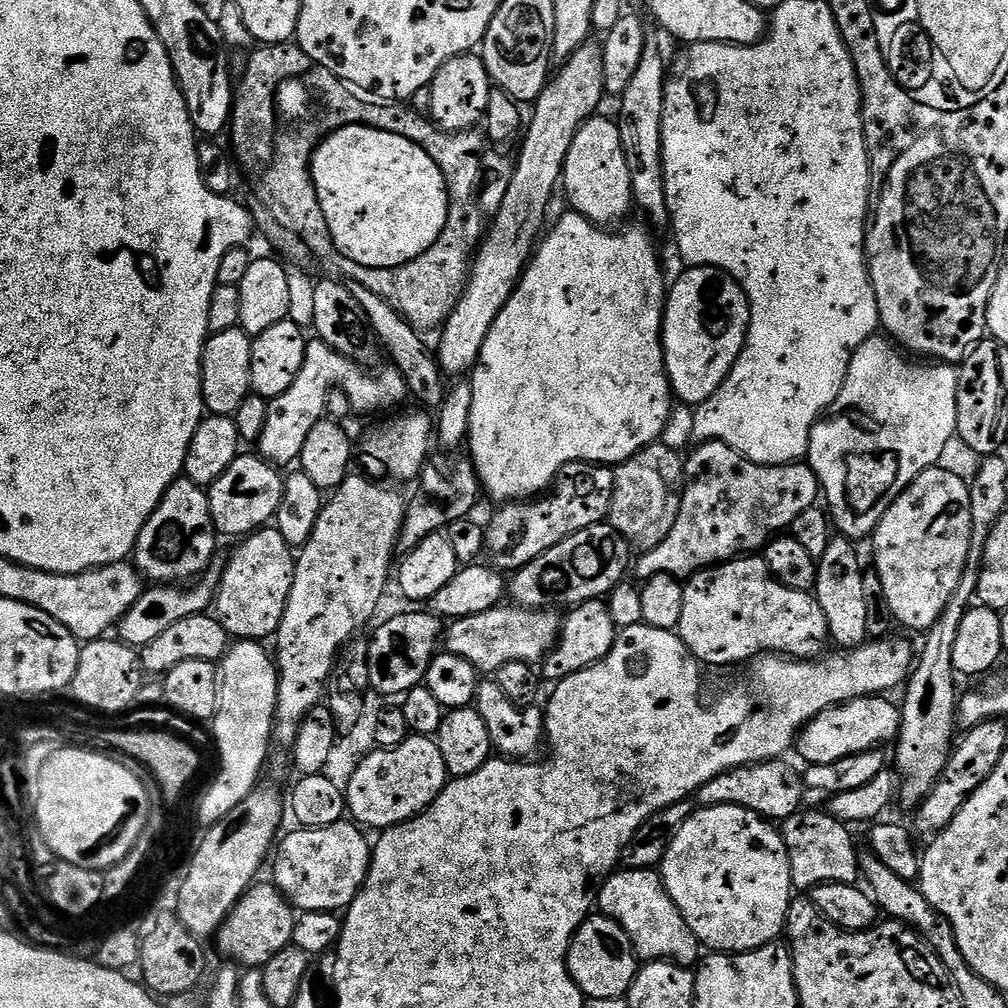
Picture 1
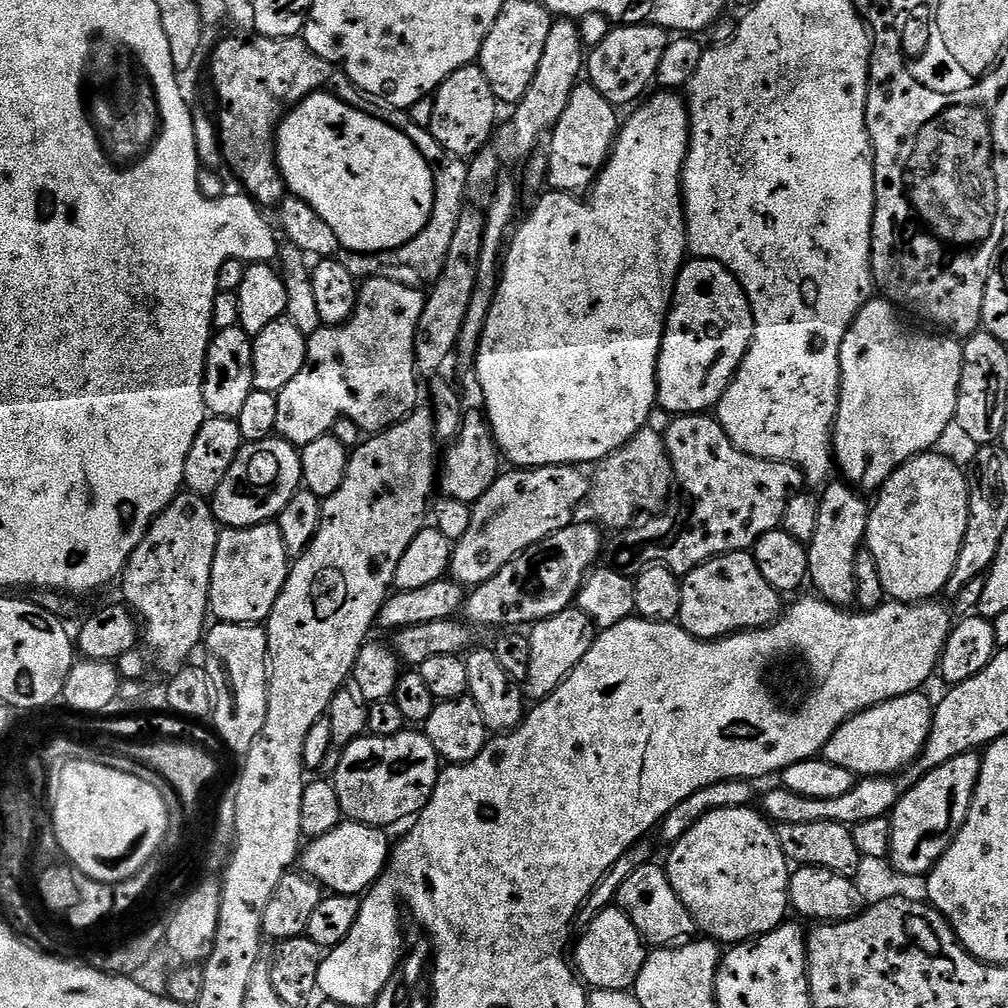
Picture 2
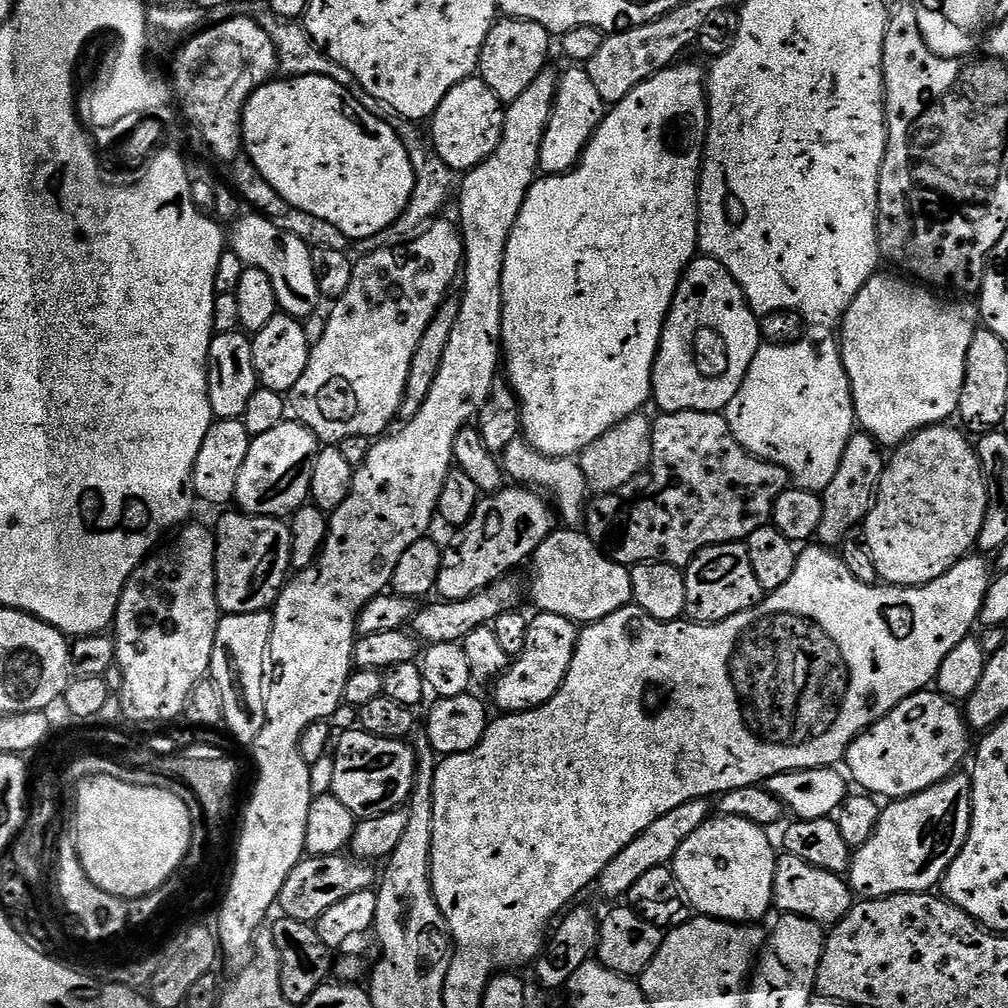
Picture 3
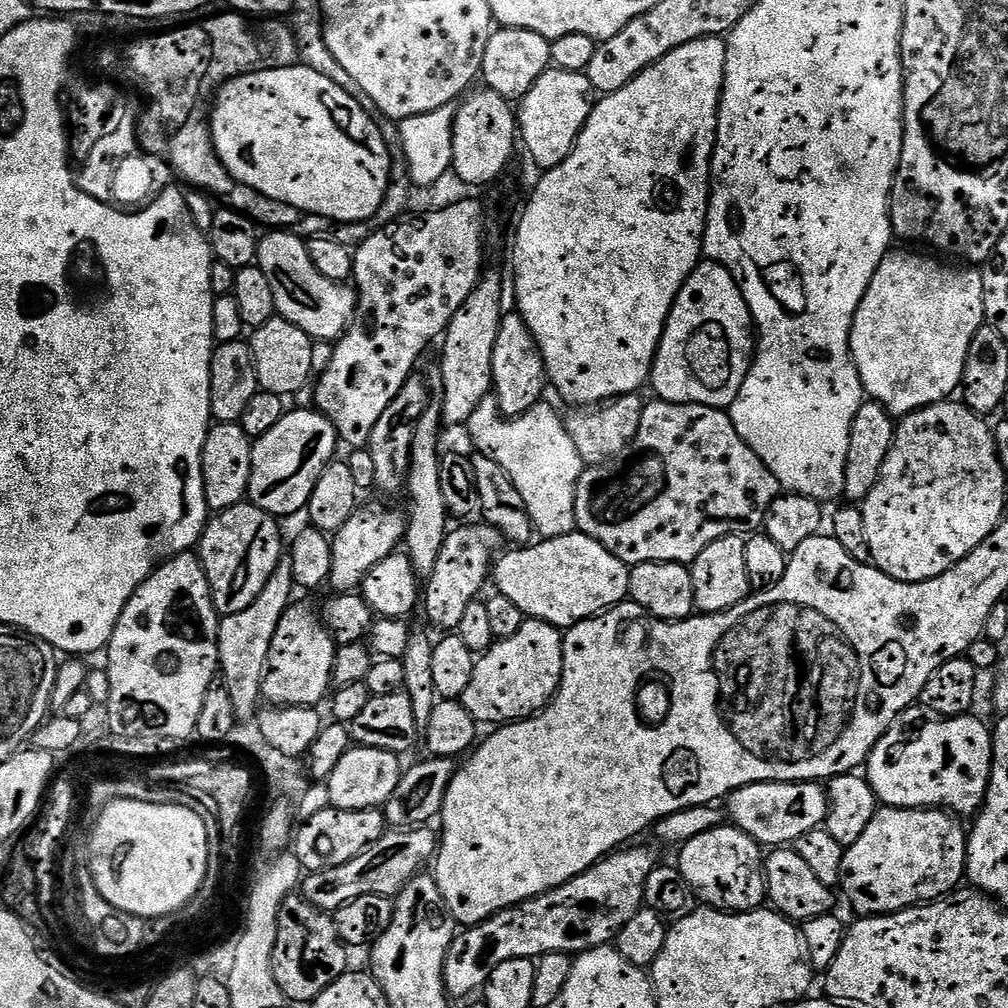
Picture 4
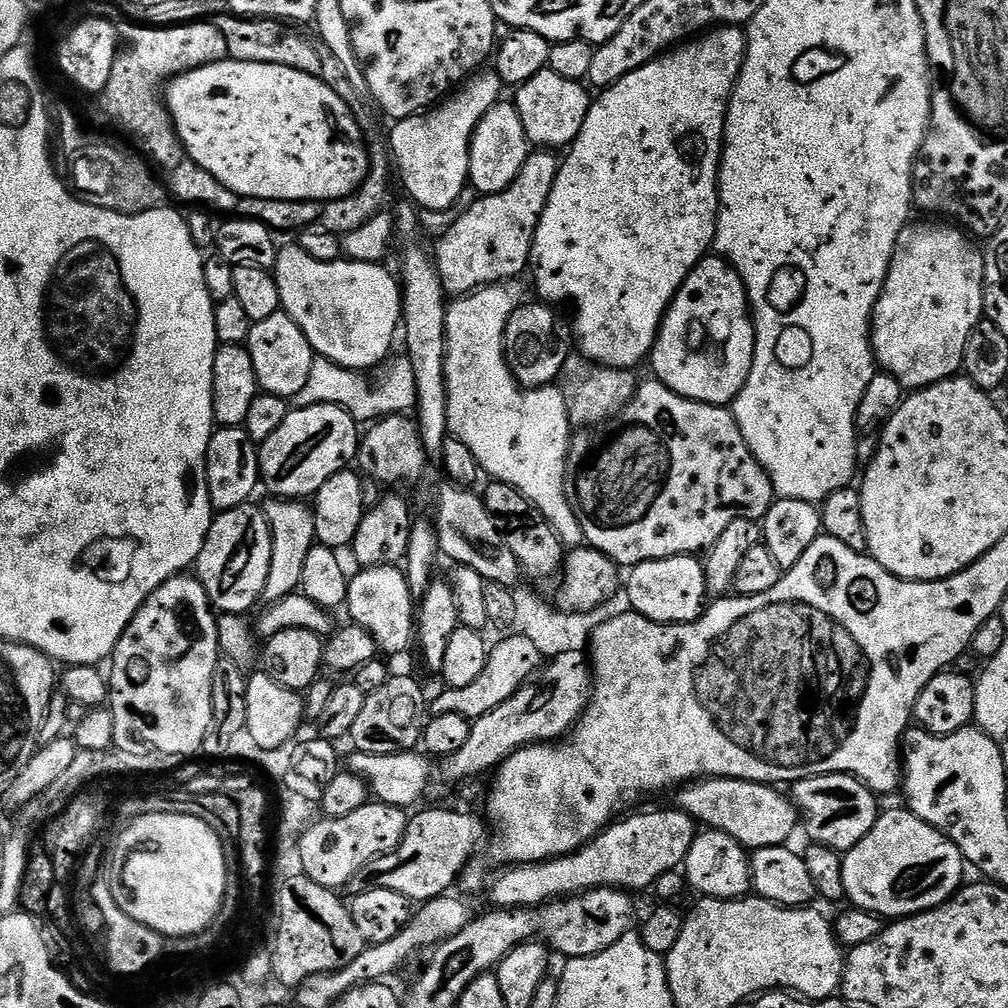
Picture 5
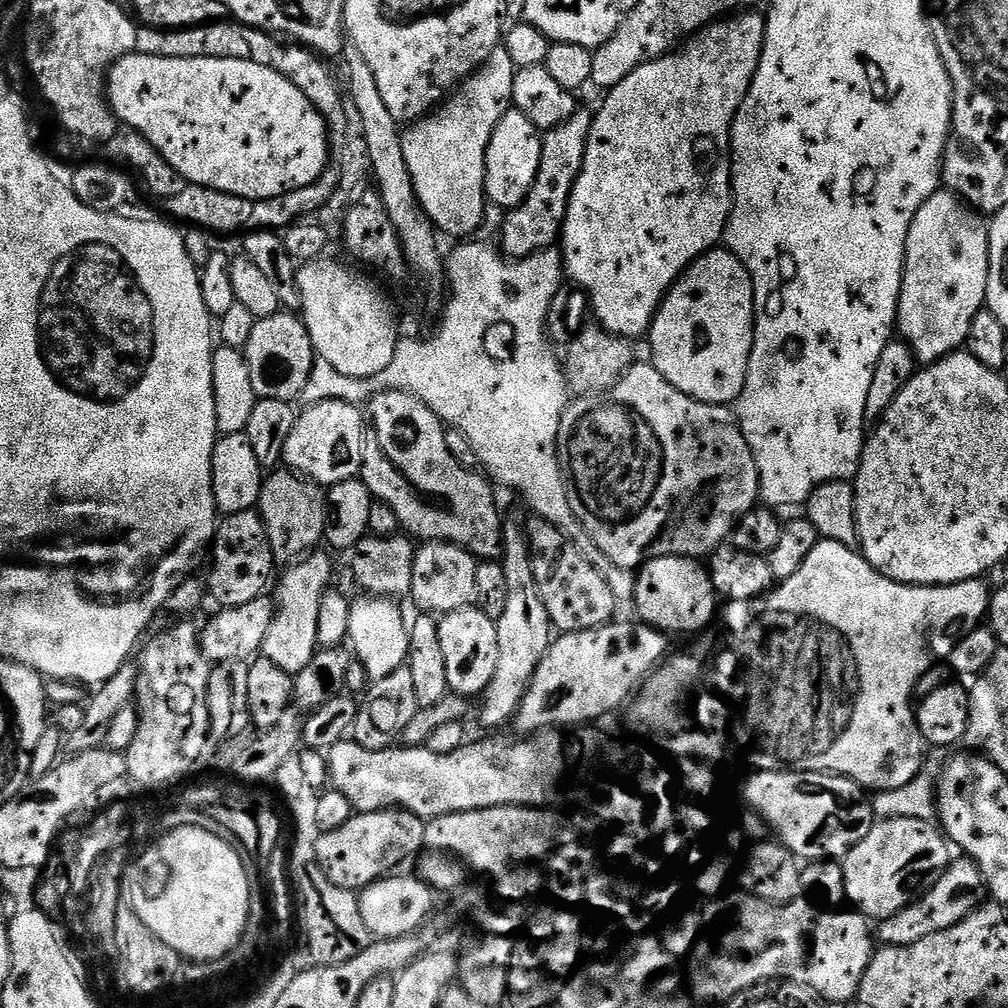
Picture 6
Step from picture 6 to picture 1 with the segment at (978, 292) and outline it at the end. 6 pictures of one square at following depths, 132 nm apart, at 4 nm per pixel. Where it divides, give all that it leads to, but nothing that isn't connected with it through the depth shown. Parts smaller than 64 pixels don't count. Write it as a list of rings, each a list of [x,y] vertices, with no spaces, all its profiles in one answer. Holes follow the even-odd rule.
[[[880,334],[871,336],[866,342],[862,342],[862,346],[858,346],[856,348],[856,353],[852,355],[852,361],[850,362],[848,373],[846,374],[846,382],[842,386],[838,398],[828,407],[826,415],[816,421],[816,424],[812,427],[812,433],[810,434],[806,463],[809,468],[814,470],[814,474],[817,478],[820,479],[822,496],[825,501],[828,499],[829,505],[827,504],[827,507],[830,509],[830,515],[834,521],[835,527],[839,530],[841,535],[844,535],[853,542],[861,542],[860,540],[864,539],[864,541],[867,541],[869,537],[875,533],[878,522],[884,517],[890,505],[911,486],[914,482],[914,478],[918,478],[920,472],[925,472],[928,468],[937,467],[937,465],[943,461],[940,459],[943,458],[944,451],[948,448],[948,443],[954,440],[956,436],[957,369],[953,367],[953,365],[943,362],[937,363],[935,366],[928,362],[916,362],[920,364],[911,364],[911,362],[907,360],[907,358],[909,359],[907,355],[904,355],[904,357],[899,356],[899,354],[904,355],[897,351],[891,339],[885,338]]]

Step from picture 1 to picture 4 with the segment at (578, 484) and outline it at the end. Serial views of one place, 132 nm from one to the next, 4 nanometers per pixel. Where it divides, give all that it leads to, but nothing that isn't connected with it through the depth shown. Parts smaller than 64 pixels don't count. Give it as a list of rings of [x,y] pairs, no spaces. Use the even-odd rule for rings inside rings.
[[[468,522],[465,528],[453,527],[449,531],[442,554],[438,554],[438,562],[432,575],[427,577],[422,592],[422,612],[424,608],[429,622],[436,628],[444,628],[440,630],[459,629],[466,606],[474,603],[481,595],[484,583],[489,583],[490,569],[501,551],[502,535],[499,529],[483,522],[472,523],[476,522]]]

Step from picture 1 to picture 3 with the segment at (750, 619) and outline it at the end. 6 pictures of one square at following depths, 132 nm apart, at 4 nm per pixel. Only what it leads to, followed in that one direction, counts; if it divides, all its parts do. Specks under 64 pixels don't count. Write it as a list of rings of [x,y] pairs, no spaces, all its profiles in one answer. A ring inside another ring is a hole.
[[[744,542],[734,544],[715,544],[703,548],[689,562],[684,572],[686,582],[686,606],[684,616],[698,624],[717,624],[734,614],[742,614],[756,607],[764,599],[762,586],[754,578],[754,569],[750,566],[748,545]]]

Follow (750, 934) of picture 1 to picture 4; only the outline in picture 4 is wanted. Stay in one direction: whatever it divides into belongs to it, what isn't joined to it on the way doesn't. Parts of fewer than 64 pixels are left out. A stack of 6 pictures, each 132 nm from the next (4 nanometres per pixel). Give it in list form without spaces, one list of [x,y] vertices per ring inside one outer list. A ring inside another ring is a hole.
[[[735,826],[711,828],[706,834],[698,834],[698,838],[690,838],[679,852],[680,872],[707,907],[721,908],[723,912],[750,912],[765,903],[762,848],[742,829]]]

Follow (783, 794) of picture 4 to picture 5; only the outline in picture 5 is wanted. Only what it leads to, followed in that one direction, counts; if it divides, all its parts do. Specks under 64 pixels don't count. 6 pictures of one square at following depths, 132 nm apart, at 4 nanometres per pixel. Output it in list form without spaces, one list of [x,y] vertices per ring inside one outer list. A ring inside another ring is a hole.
[[[705,778],[679,789],[679,807],[696,821],[697,825],[708,830],[730,834],[746,850],[758,848],[778,848],[789,843],[788,839],[798,832],[798,809],[783,791],[767,784],[756,784],[752,780],[730,780],[727,778]]]

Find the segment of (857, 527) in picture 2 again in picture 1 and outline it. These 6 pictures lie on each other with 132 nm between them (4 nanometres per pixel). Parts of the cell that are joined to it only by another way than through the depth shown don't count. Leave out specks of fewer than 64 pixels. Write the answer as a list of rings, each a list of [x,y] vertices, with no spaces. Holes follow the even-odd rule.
[[[834,538],[816,566],[814,595],[818,606],[826,614],[831,643],[840,650],[859,648],[869,639],[866,630],[866,590],[864,589],[865,565],[860,565],[857,545],[847,538]]]

